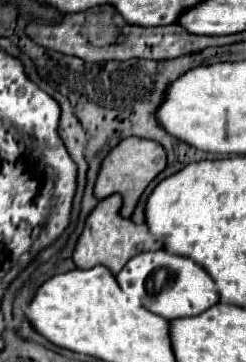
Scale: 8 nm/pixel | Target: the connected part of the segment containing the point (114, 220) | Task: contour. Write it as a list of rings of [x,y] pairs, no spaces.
[[[110,195],[104,201],[98,203],[98,207],[90,213],[84,233],[78,239],[78,245],[74,249],[74,263],[80,269],[92,269],[96,265],[106,265],[114,275],[140,251],[150,251],[158,247],[158,241],[152,239],[150,231],[146,225],[136,225],[124,217],[120,217],[120,207],[122,207],[122,197],[120,195]]]

